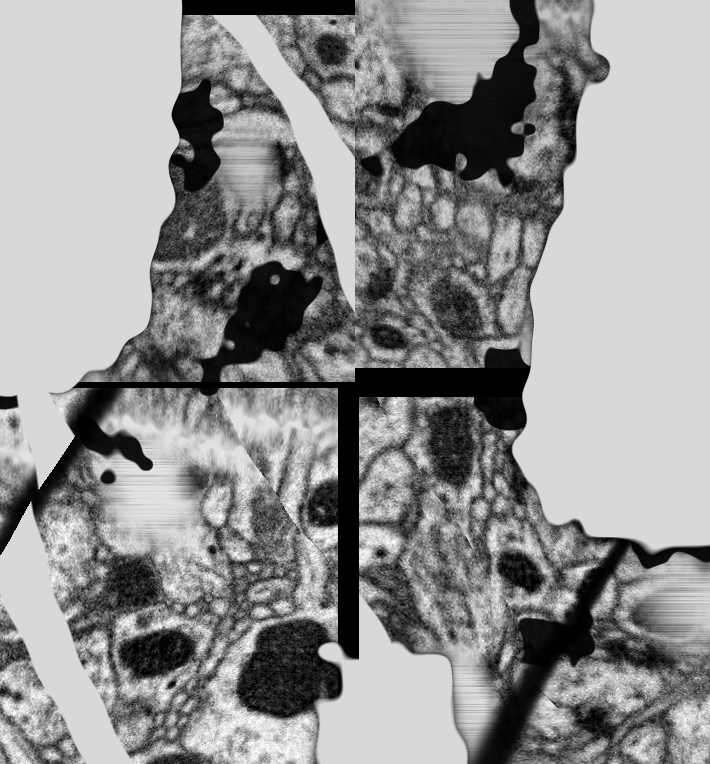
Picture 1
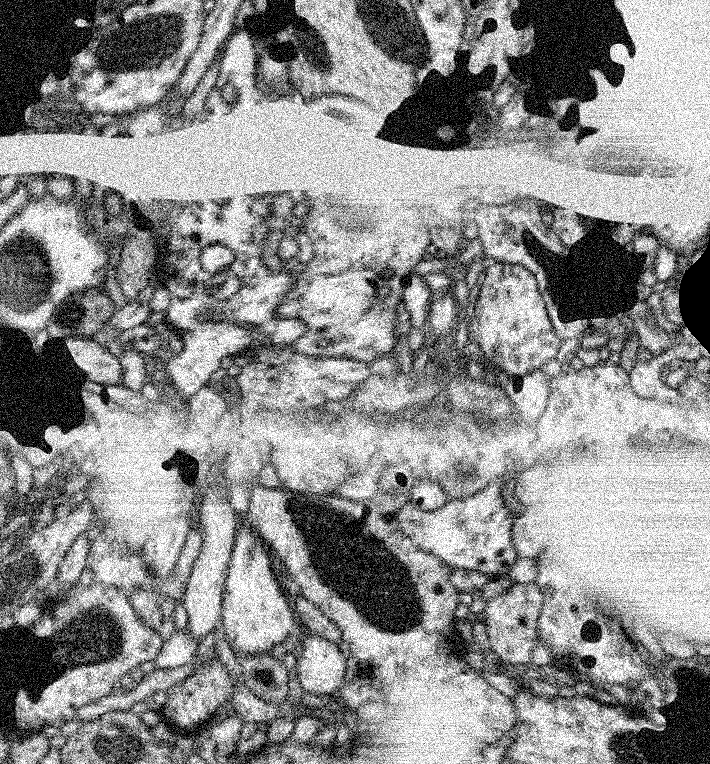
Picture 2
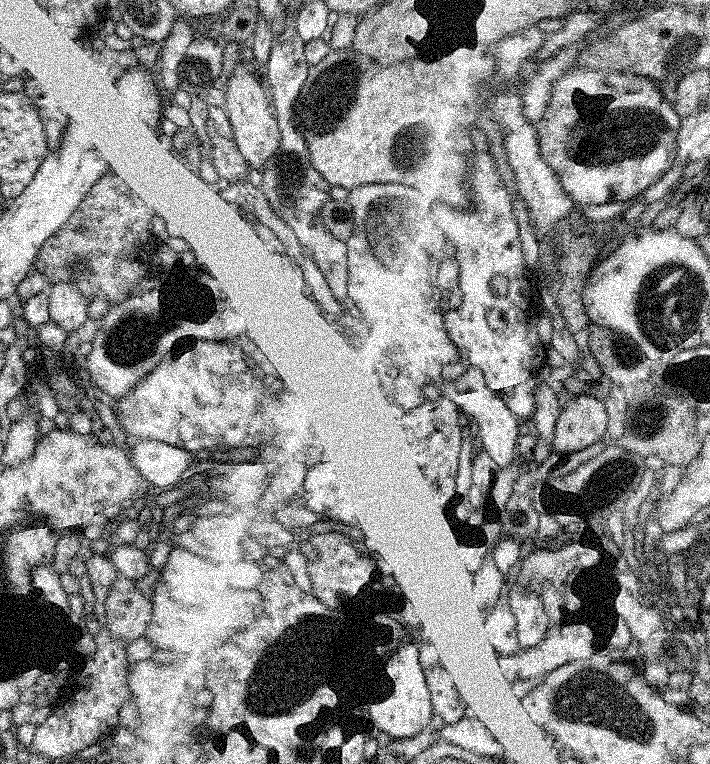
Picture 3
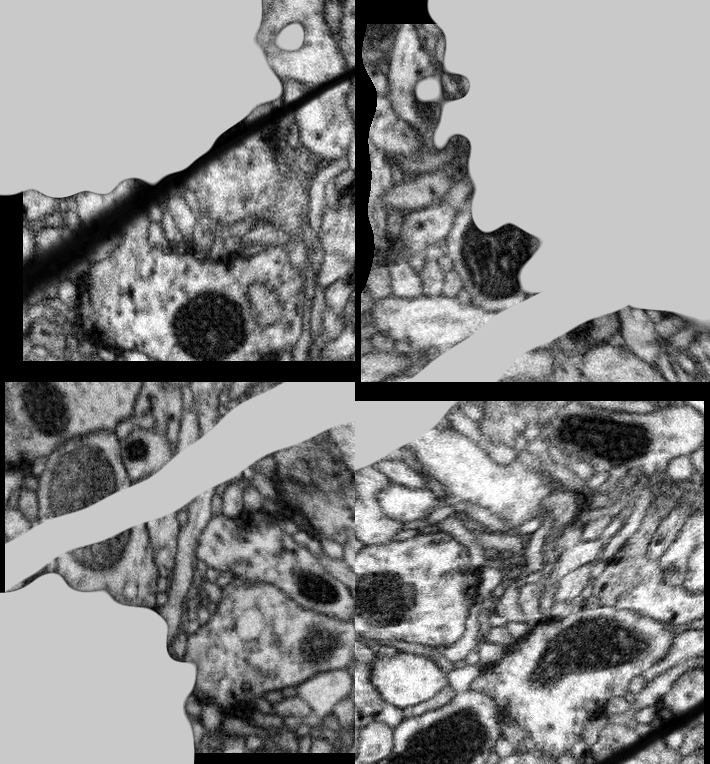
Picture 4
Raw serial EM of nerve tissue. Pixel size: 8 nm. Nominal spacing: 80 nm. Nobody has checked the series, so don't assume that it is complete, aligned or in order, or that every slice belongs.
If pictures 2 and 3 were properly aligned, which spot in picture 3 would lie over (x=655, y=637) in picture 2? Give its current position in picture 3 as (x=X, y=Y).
(x=25, y=711)

